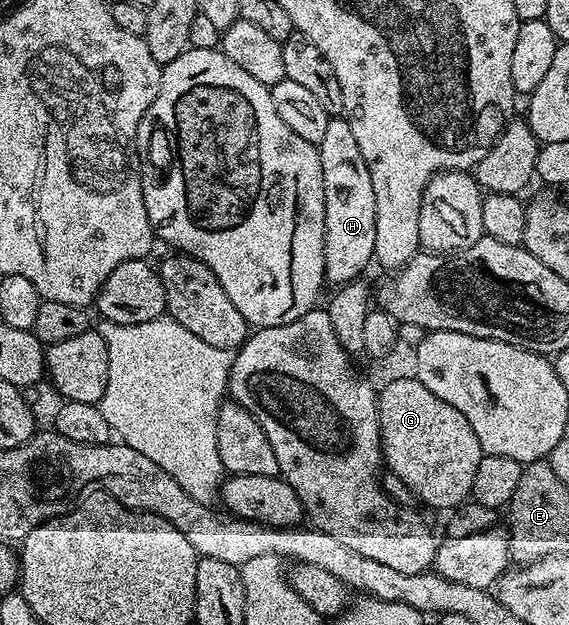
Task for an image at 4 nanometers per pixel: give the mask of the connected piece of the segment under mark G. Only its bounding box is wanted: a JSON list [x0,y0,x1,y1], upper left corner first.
[379,376,485,510]

